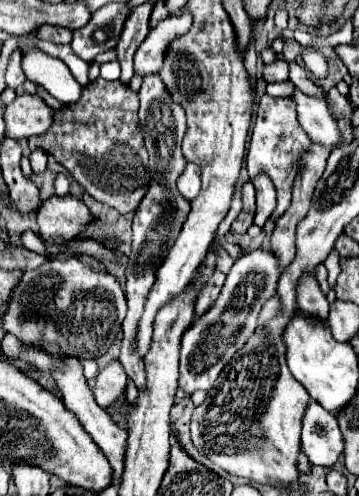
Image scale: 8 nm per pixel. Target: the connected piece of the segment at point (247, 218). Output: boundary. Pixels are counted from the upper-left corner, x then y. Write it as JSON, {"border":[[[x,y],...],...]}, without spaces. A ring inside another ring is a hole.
{"border":[[[245,183],[243,185],[243,207],[241,207],[241,213],[239,213],[239,217],[233,221],[233,225],[231,225],[231,229],[235,231],[235,233],[245,233],[251,225],[253,225],[253,215],[255,215],[255,187],[253,187],[253,183]]]}

